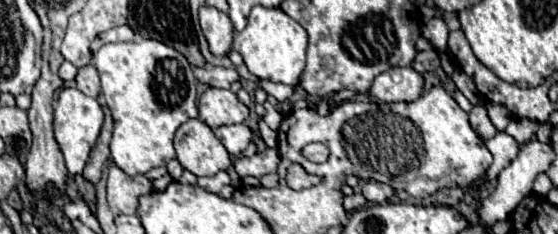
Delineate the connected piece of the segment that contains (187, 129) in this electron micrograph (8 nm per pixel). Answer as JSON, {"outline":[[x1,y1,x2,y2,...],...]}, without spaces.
{"outline":[[188,119,176,129,174,147,180,165,198,177,216,175,232,165,226,147,200,119]]}

